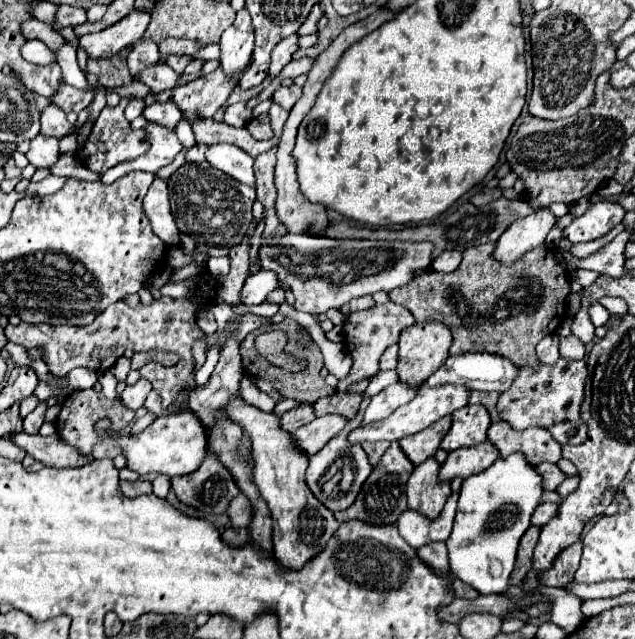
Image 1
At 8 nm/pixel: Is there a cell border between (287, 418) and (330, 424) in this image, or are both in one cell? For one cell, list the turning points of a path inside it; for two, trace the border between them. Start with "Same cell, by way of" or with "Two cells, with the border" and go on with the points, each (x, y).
Two cells, with the border (292, 434), (294, 431), (300, 429), (300, 427), (305, 427), (306, 425), (308, 425), (308, 423), (311, 423), (315, 419), (315, 417)

